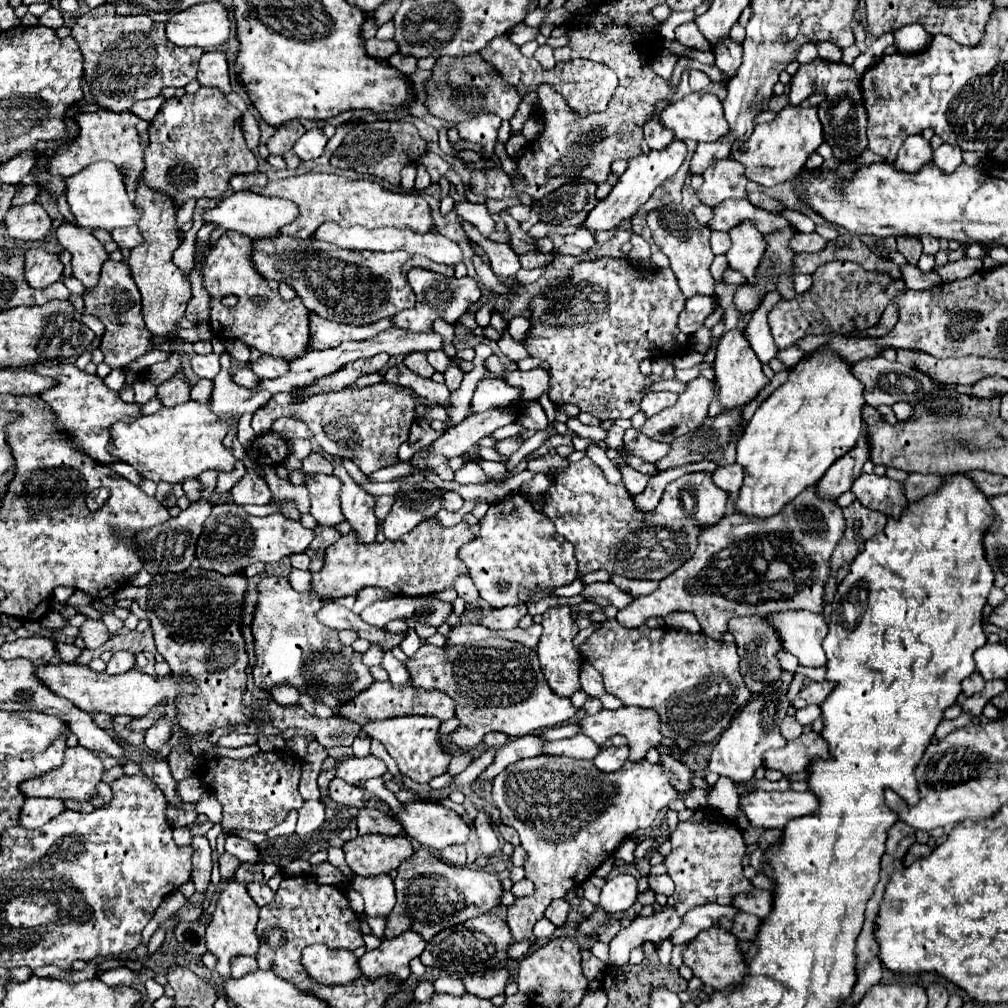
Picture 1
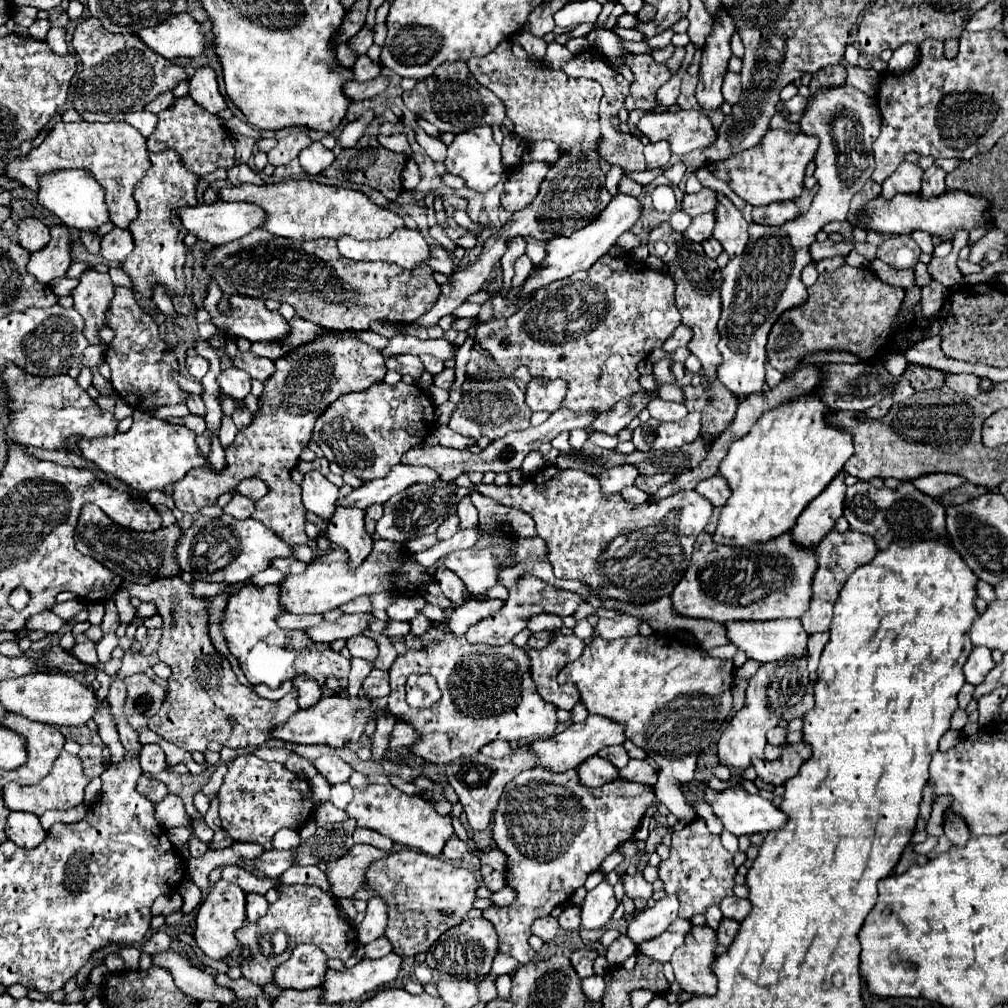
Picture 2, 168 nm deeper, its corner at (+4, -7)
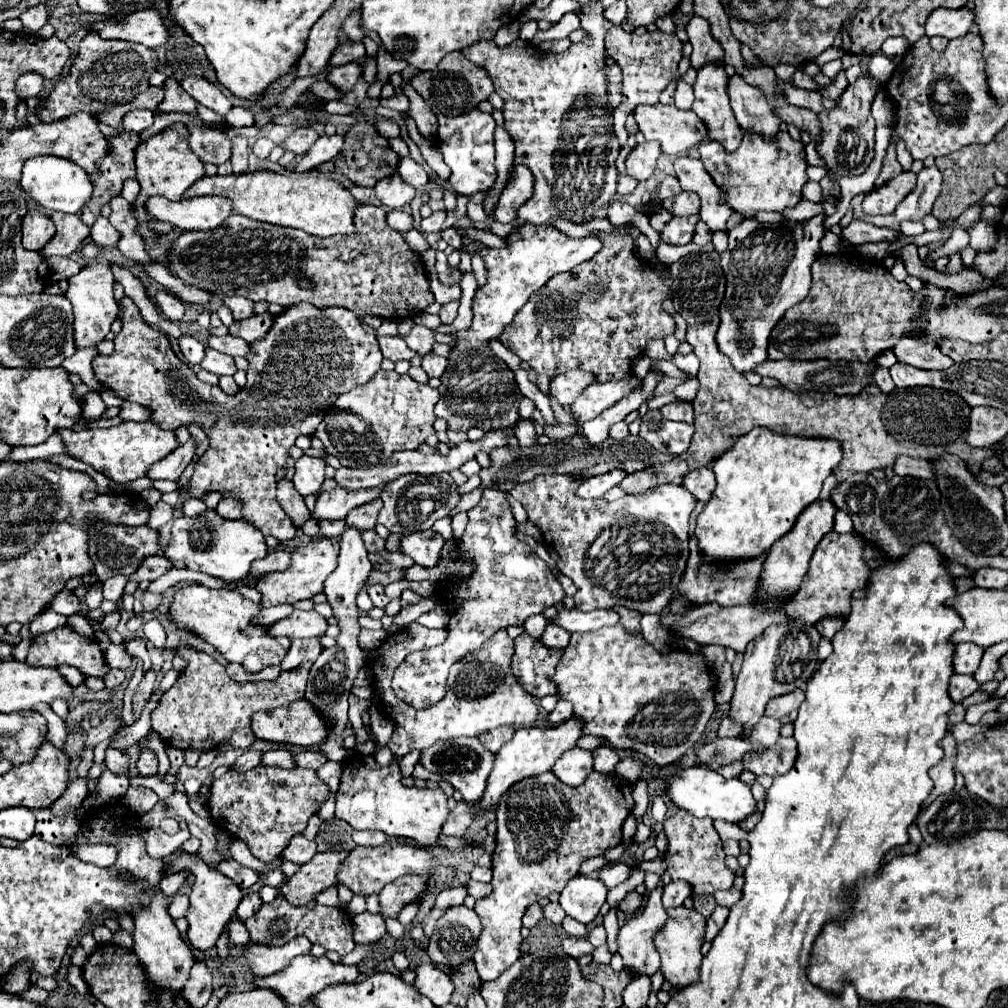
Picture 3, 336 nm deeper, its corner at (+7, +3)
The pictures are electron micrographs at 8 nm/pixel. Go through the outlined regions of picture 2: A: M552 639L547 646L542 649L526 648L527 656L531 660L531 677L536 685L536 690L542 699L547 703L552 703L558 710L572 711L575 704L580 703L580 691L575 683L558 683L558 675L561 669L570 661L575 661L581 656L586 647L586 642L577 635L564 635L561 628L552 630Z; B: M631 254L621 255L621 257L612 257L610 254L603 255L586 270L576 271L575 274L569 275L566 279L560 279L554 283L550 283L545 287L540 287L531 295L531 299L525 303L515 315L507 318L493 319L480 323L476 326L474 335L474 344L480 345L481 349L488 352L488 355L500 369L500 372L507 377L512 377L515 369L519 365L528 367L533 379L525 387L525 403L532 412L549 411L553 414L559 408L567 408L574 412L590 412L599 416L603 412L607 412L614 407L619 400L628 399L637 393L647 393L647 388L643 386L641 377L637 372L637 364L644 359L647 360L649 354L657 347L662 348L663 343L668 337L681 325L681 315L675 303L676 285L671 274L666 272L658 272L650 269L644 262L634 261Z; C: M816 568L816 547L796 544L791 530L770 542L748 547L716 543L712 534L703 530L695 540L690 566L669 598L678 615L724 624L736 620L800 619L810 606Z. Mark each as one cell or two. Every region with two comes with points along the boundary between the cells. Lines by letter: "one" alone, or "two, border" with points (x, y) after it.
A: one
B: two, border (533, 378), (557, 377), (565, 382), (566, 388), (560, 402), (561, 407)
C: one

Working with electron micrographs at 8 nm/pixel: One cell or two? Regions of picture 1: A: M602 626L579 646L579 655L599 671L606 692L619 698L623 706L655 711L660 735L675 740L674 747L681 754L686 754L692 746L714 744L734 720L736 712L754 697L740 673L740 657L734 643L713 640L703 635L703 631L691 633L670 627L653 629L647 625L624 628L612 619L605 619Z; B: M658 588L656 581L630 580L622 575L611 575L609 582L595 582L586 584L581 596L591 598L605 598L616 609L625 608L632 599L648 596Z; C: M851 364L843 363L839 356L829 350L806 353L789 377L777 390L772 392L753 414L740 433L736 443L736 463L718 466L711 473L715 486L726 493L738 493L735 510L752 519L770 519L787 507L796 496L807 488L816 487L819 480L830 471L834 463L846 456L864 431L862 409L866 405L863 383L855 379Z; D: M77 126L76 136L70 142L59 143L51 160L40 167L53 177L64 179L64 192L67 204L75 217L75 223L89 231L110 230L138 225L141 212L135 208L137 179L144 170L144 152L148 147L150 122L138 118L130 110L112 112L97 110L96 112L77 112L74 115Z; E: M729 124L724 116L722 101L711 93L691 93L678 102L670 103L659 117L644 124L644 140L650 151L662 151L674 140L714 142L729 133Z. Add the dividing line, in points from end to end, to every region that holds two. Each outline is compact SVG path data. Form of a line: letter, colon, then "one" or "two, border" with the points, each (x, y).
A: one
B: two, border (609, 582), (612, 582), (633, 597)
C: two, border (735, 463), (744, 472), (738, 493)
D: two, border (64, 179), (95, 160), (110, 161), (122, 176), (127, 196), (133, 202)
E: two, border (659, 117), (658, 121), (673, 132), (674, 138)

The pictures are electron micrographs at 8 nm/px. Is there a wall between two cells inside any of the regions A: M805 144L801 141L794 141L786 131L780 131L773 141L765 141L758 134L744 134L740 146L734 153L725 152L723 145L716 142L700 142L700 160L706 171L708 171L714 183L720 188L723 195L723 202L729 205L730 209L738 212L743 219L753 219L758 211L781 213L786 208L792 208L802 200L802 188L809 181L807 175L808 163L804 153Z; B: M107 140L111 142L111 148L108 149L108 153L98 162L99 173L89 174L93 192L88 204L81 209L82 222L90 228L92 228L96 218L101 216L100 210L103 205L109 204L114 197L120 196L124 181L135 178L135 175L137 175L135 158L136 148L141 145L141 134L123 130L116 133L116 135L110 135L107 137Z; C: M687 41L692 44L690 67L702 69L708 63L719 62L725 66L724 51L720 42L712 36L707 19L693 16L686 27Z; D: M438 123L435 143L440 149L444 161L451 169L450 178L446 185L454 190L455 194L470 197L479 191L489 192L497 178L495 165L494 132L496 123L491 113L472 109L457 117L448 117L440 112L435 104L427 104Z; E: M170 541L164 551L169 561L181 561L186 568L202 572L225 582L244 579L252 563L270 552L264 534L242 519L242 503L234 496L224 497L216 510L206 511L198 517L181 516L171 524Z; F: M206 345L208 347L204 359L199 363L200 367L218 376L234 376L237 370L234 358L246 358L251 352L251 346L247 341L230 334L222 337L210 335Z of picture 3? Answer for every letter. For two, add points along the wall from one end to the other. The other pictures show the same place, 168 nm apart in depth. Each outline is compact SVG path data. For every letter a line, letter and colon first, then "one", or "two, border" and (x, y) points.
A: one
B: one
C: one
D: one
E: two, border (215, 512), (224, 518), (241, 519)
F: two, border (207, 348), (223, 352), (233, 358)

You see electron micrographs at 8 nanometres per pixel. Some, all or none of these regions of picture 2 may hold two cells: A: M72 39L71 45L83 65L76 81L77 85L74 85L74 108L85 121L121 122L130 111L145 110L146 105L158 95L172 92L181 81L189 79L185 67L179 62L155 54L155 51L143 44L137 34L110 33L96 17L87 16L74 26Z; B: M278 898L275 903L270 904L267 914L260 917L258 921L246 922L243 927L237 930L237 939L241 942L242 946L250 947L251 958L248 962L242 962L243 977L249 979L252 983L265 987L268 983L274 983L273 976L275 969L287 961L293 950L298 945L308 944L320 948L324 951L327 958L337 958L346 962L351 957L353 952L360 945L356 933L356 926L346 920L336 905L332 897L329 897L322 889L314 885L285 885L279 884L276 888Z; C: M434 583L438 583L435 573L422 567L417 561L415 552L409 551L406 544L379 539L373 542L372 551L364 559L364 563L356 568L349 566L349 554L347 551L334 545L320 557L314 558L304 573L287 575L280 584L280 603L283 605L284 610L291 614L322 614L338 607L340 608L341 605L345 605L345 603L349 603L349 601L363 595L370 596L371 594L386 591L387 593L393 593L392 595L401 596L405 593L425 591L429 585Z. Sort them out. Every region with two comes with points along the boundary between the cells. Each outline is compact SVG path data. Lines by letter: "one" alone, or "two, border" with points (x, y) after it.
A: one
B: one
C: one

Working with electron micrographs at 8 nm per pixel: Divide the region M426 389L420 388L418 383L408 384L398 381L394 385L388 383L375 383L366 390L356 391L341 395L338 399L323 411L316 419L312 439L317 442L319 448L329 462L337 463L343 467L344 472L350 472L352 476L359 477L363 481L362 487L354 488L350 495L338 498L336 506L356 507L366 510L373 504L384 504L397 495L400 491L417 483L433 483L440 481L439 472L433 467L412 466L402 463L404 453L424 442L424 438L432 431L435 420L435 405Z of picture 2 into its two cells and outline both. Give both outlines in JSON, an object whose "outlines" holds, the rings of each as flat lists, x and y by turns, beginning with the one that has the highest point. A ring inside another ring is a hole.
{"outlines":[[[401,380,394,385,375,383,366,390,341,395,316,419,312,439,317,442,326,459,343,467,344,472,350,472,363,482,382,478,387,476,391,467,402,462,404,453,424,442,424,438,432,431,436,407,427,394,426,389,420,388,418,383,408,384]],[[397,463,387,476,363,482,362,487,354,488,350,495,338,498,336,506,356,507,366,510,373,504,384,504,400,491,417,483,440,481,439,472,433,467,412,466]]]}

